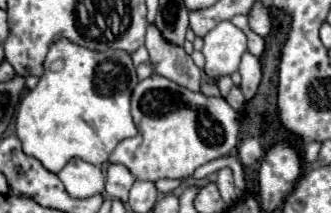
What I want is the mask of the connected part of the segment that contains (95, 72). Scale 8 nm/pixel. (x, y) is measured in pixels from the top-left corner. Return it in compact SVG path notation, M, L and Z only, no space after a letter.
M61 38L51 44L49 54L43 62L43 74L33 90L25 94L17 112L17 138L23 144L23 152L35 156L49 172L59 172L69 158L81 158L89 164L101 166L107 162L115 146L137 134L133 116L131 116L131 94L137 86L137 68L131 60L131 54L125 50L91 50L83 48L67 38Z

